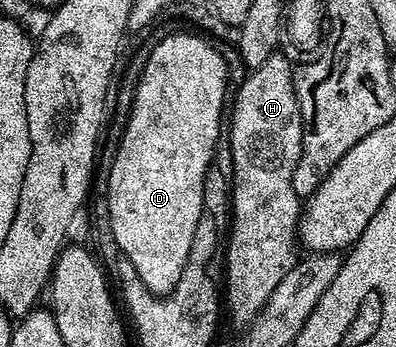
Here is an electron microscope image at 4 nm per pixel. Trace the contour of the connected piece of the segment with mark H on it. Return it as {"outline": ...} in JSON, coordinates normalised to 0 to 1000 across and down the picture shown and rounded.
{"outline":[[[699,147],[659,193],[621,213],[614,248],[593,280],[593,317],[578,326],[578,383],[591,487],[591,536],[578,602],[578,692],[568,706],[568,867],[583,876],[583,914],[606,942],[621,942],[662,902],[694,830],[750,749],[750,686],[760,622],[760,562],[740,539],[740,504],[765,432],[770,352],[745,271],[740,187]]]}

